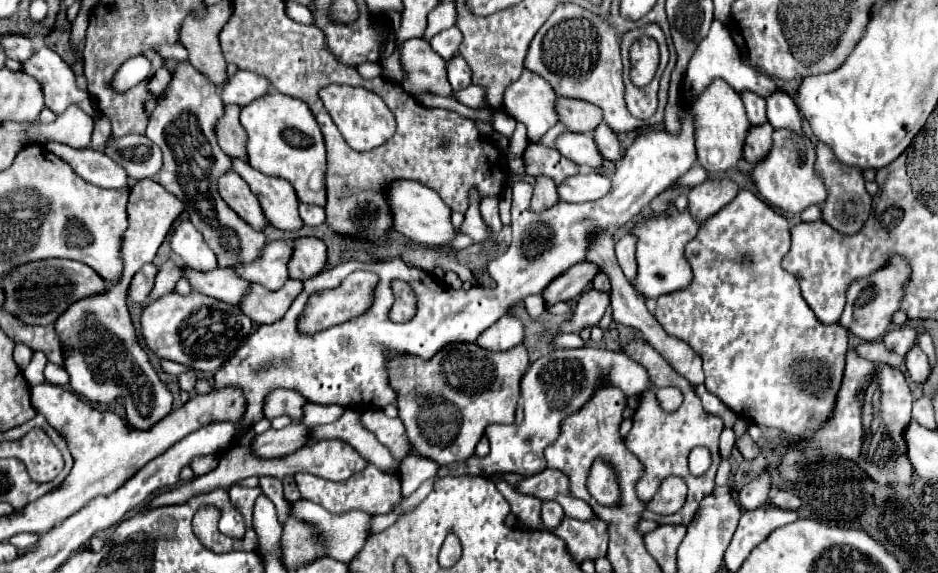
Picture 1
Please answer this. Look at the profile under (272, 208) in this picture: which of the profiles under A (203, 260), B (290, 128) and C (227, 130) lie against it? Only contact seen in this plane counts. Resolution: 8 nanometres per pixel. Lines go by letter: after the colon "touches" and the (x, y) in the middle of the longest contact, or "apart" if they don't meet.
A: apart
B: touches (276, 177)
C: touches (240, 160)

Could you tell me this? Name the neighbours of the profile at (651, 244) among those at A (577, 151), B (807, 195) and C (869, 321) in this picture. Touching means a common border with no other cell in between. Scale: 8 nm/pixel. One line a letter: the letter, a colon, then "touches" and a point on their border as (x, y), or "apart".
A: apart
B: apart
C: apart

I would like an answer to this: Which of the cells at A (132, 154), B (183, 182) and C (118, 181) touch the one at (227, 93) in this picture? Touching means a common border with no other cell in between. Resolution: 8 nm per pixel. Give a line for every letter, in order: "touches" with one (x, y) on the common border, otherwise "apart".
A: apart
B: touches (220, 96)
C: apart

